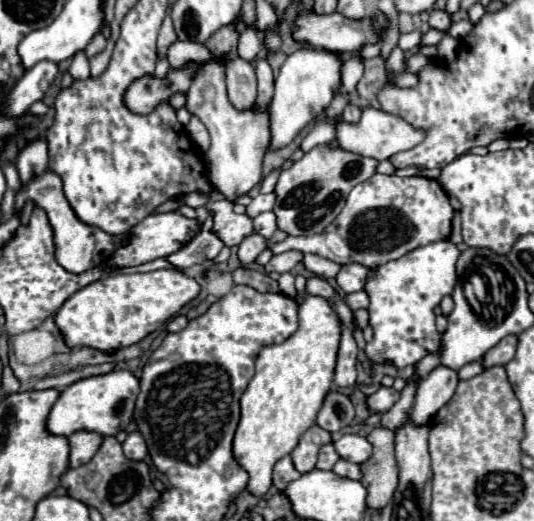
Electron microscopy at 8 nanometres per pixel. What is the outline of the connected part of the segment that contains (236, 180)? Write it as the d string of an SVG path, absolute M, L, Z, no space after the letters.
M176 40L168 48L170 66L178 68L190 60L202 64L196 78L192 80L190 90L186 92L186 110L204 122L212 138L210 150L204 154L206 174L208 174L208 180L216 188L220 188L220 192L228 200L234 200L240 194L248 194L248 190L262 180L262 158L266 154L266 144L270 140L268 116L266 112L256 114L252 110L238 112L228 102L226 88L224 88L224 64L204 44Z

